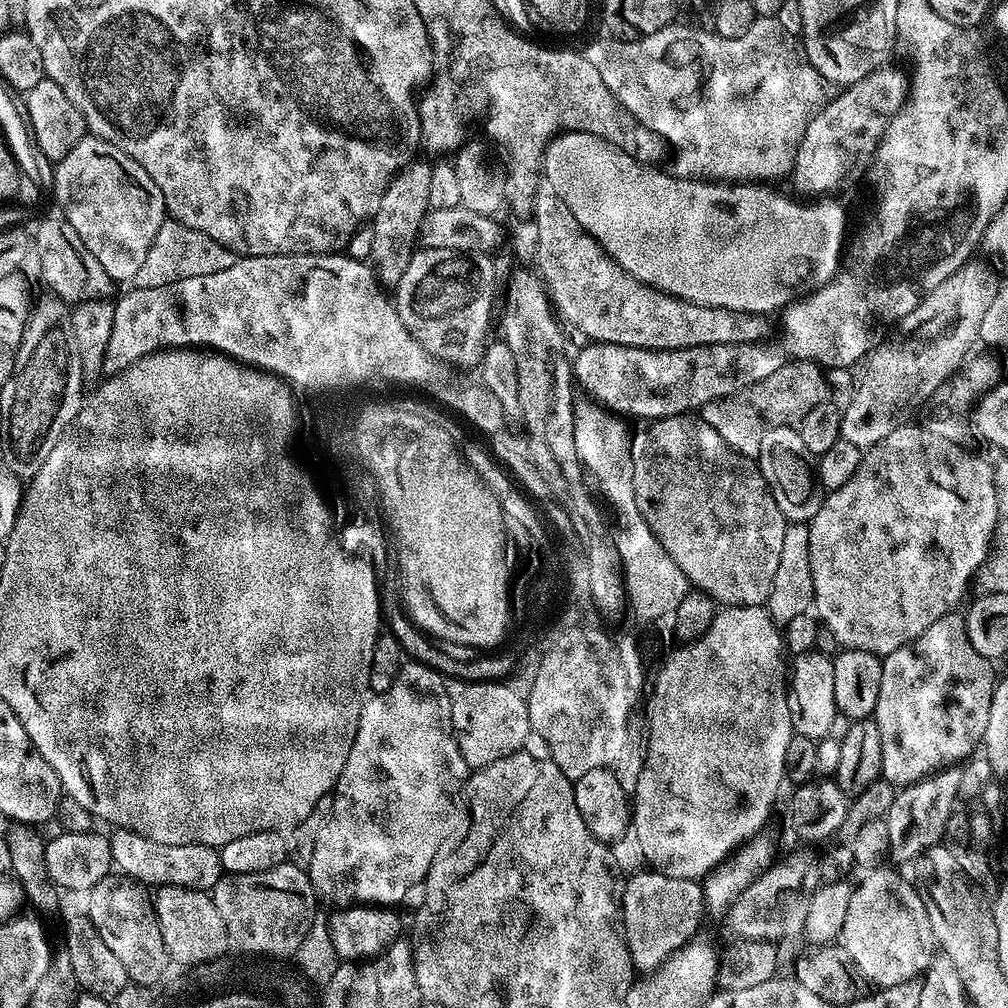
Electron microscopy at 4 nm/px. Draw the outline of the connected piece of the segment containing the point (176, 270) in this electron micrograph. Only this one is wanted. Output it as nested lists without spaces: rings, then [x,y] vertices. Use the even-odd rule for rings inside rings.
[[[168,218],[158,230],[158,234],[154,234],[154,242],[150,242],[146,259],[139,267],[138,274],[134,274],[131,283],[137,288],[170,286],[170,282],[182,282],[182,278],[218,274],[218,270],[226,270],[226,266],[230,266],[233,259],[233,252],[226,250],[224,246],[218,246],[212,238],[206,238],[206,234],[198,230],[190,230],[190,226]]]

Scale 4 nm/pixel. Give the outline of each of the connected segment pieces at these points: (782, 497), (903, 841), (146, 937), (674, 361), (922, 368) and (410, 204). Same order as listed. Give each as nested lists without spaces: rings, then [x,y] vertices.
[[[783,424],[766,428],[758,463],[768,488],[774,494],[774,502],[778,502],[778,510],[782,510],[785,520],[808,522],[814,514],[818,514],[822,496],[818,491],[818,481],[808,451],[806,446],[802,446],[802,438],[795,427]]]
[[[953,766],[945,771],[937,772],[935,776],[928,776],[916,784],[908,784],[899,789],[893,798],[886,819],[890,830],[891,859],[907,862],[916,857],[919,852],[927,848],[937,847],[944,840],[946,822],[954,811],[957,803],[958,782],[960,768]]]
[[[109,874],[86,893],[86,915],[94,922],[94,930],[106,941],[106,947],[122,962],[133,984],[155,985],[164,967],[170,964],[162,926],[156,917],[156,905],[149,889],[123,874]]]
[[[765,342],[755,344],[719,344],[718,346],[690,346],[682,350],[646,350],[631,348],[621,344],[585,343],[585,348],[576,356],[574,362],[574,378],[589,392],[598,404],[616,414],[642,416],[646,422],[661,420],[663,416],[682,416],[693,410],[703,409],[711,400],[721,396],[732,396],[745,388],[752,388],[762,382],[774,370],[786,363],[776,348]]]
[[[976,263],[963,264],[946,282],[934,286],[920,299],[915,310],[900,320],[898,332],[904,336],[885,338],[868,353],[859,369],[860,381],[852,392],[852,401],[842,408],[843,440],[854,442],[862,450],[882,442],[890,430],[911,417],[912,408],[927,405],[938,386],[964,365],[973,351],[972,343],[977,343],[982,318],[986,318],[986,310],[990,310],[990,302],[994,302],[1001,285],[990,265]]]
[[[431,163],[414,164],[406,169],[403,167],[382,196],[382,202],[370,221],[374,243],[370,245],[368,260],[372,275],[381,289],[394,290],[398,282],[402,282],[402,274],[406,274],[406,266],[410,266],[410,258],[413,252],[417,251],[420,223],[430,210],[428,203],[432,170]]]

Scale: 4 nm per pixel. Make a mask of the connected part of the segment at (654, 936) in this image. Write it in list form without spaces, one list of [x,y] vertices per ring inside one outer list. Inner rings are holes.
[[[655,870],[636,872],[628,881],[623,881],[622,891],[618,896],[618,907],[622,913],[622,931],[624,941],[628,944],[628,953],[632,955],[633,965],[641,971],[651,971],[664,957],[676,951],[681,944],[688,941],[697,933],[700,919],[705,919],[704,891],[701,885],[686,878],[670,878]]]

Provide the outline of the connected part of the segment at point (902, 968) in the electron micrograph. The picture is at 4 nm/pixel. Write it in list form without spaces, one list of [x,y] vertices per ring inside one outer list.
[[[888,866],[871,869],[868,876],[859,885],[853,887],[850,907],[846,910],[846,918],[842,922],[839,943],[845,957],[854,965],[855,971],[866,976],[877,989],[894,986],[909,979],[915,979],[928,969],[934,955],[934,941],[930,930],[930,918],[926,914],[926,906],[922,906],[922,898],[918,890],[908,881],[907,875],[891,872]]]

